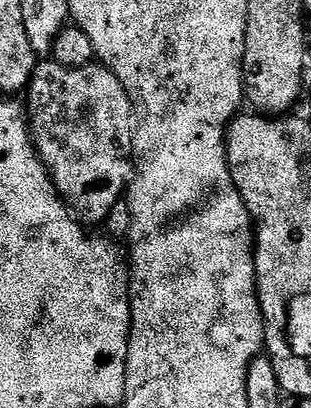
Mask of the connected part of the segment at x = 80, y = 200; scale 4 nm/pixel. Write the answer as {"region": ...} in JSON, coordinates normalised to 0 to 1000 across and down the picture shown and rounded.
{"region":[[[170,150],[125,152],[96,194],[90,299],[109,363],[148,407],[161,441],[225,510],[241,537],[267,549],[338,549],[347,522],[395,495],[431,424],[431,316],[437,284],[412,228],[344,164],[286,159],[270,167],[199,167]]]}

